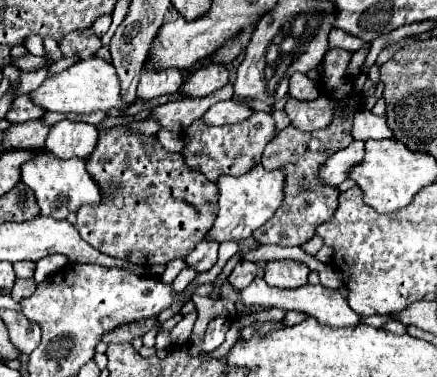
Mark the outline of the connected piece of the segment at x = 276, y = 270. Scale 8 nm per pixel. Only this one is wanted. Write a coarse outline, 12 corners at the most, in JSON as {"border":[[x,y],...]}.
{"border":[[283,259],[265,265],[263,279],[273,287],[307,283],[305,263]]}

